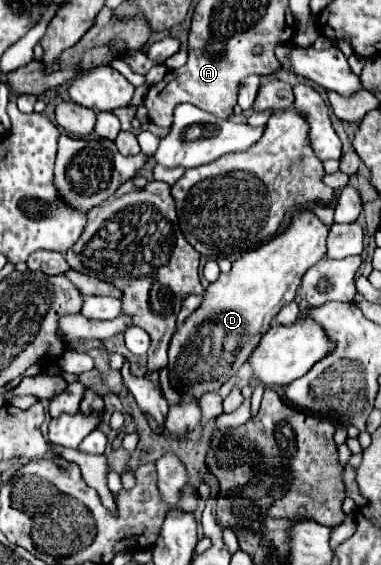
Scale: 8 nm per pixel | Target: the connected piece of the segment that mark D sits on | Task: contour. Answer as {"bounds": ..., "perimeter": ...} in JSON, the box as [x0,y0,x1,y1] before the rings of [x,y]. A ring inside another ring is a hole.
{"bounds":[168,210,328,398],"perimeter":[[[310,210],[304,212],[294,212],[290,228],[268,240],[256,250],[246,252],[240,256],[228,274],[220,274],[216,282],[212,282],[206,288],[204,302],[200,308],[196,308],[184,324],[178,326],[176,334],[172,336],[170,348],[168,348],[168,372],[170,372],[170,384],[172,388],[182,394],[182,396],[194,396],[200,398],[206,392],[218,390],[228,376],[234,376],[238,368],[248,360],[250,352],[256,348],[260,336],[270,328],[272,318],[280,312],[282,306],[290,304],[298,292],[300,280],[306,274],[308,268],[312,268],[316,262],[320,262],[326,254],[326,236],[328,236],[328,226],[324,226],[318,216]]]}

